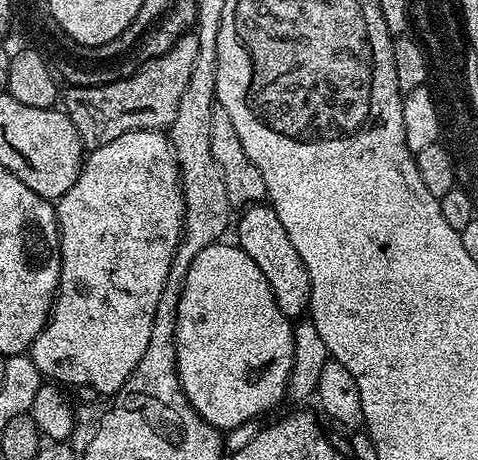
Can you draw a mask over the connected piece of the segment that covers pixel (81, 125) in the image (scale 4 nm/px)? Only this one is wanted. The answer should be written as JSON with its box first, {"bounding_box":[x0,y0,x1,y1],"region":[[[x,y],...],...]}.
{"bounding_box":[63,34,199,149],"region":[[[196,34],[181,35],[179,41],[167,49],[167,53],[148,60],[126,79],[101,86],[70,86],[69,92],[63,95],[63,110],[75,125],[82,144],[92,149],[107,145],[107,141],[115,141],[115,137],[123,137],[123,133],[168,129],[175,121],[175,113],[179,113],[183,89],[187,89],[187,81],[191,81],[195,57],[199,57]]]}

